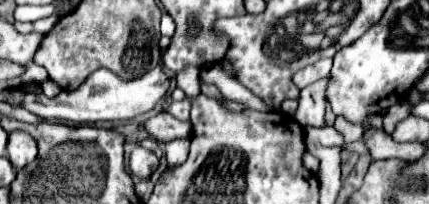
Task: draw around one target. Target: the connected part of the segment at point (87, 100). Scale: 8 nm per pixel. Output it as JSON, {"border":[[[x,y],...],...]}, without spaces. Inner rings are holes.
{"border":[[[155,66],[147,74],[133,80],[123,80],[117,74],[111,74],[111,70],[99,68],[77,90],[61,90],[55,98],[27,92],[23,98],[23,106],[35,116],[47,120],[49,118],[67,120],[73,124],[93,124],[99,120],[129,120],[155,108],[155,104],[165,96],[167,88],[169,88],[169,78],[161,70],[161,66]]]}

